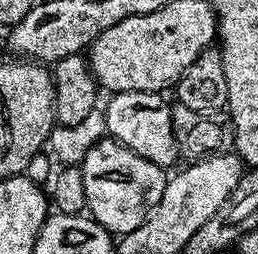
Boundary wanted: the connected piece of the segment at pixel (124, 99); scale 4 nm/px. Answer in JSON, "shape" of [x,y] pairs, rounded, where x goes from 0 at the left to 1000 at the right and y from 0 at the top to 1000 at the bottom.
{"shape":[[[446,362],[403,421],[411,535],[461,551],[512,606],[574,622],[609,661],[655,665],[671,630],[694,626],[682,543],[667,512],[667,457],[628,362]]]}

